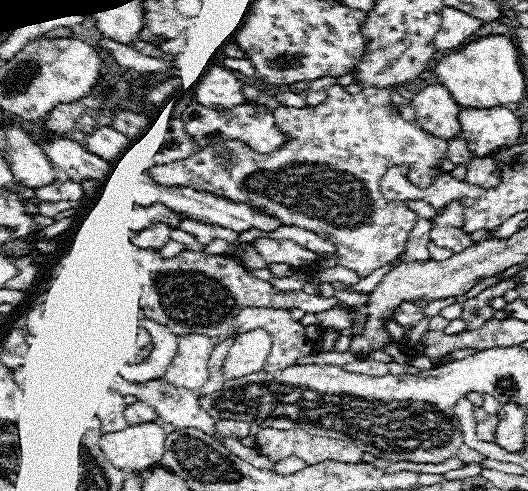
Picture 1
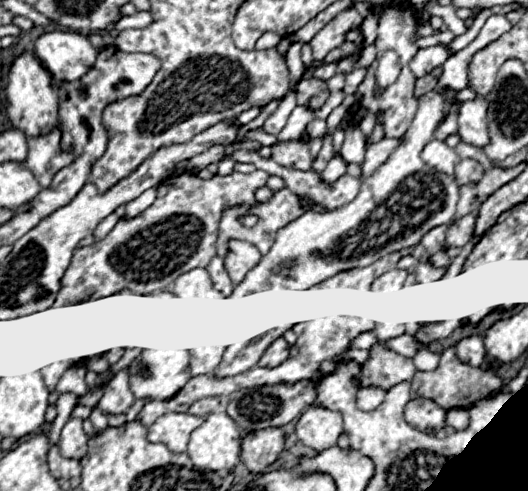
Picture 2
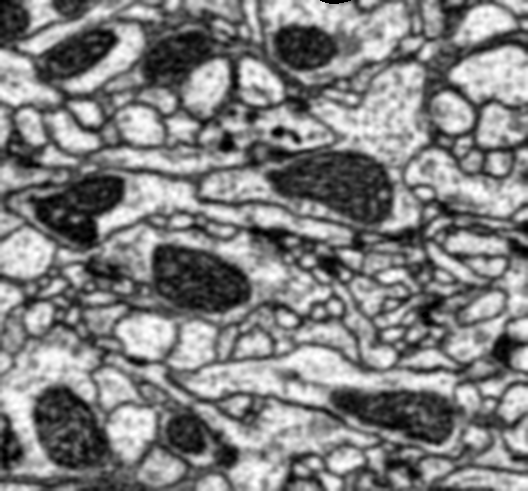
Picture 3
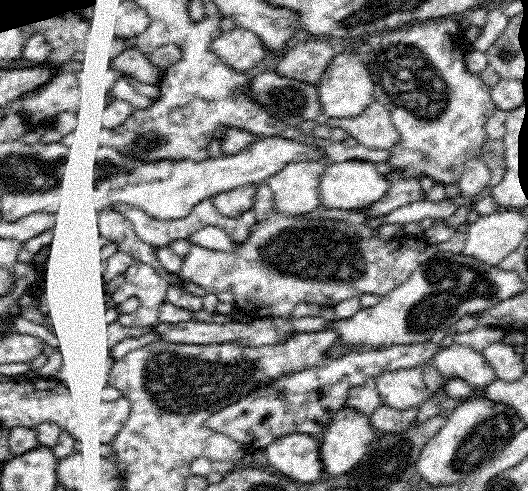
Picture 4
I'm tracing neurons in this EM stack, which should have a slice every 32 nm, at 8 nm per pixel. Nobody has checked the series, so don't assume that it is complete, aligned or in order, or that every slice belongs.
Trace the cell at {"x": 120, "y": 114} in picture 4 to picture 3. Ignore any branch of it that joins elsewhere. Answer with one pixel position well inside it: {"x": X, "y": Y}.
{"x": 345, "y": 459}

